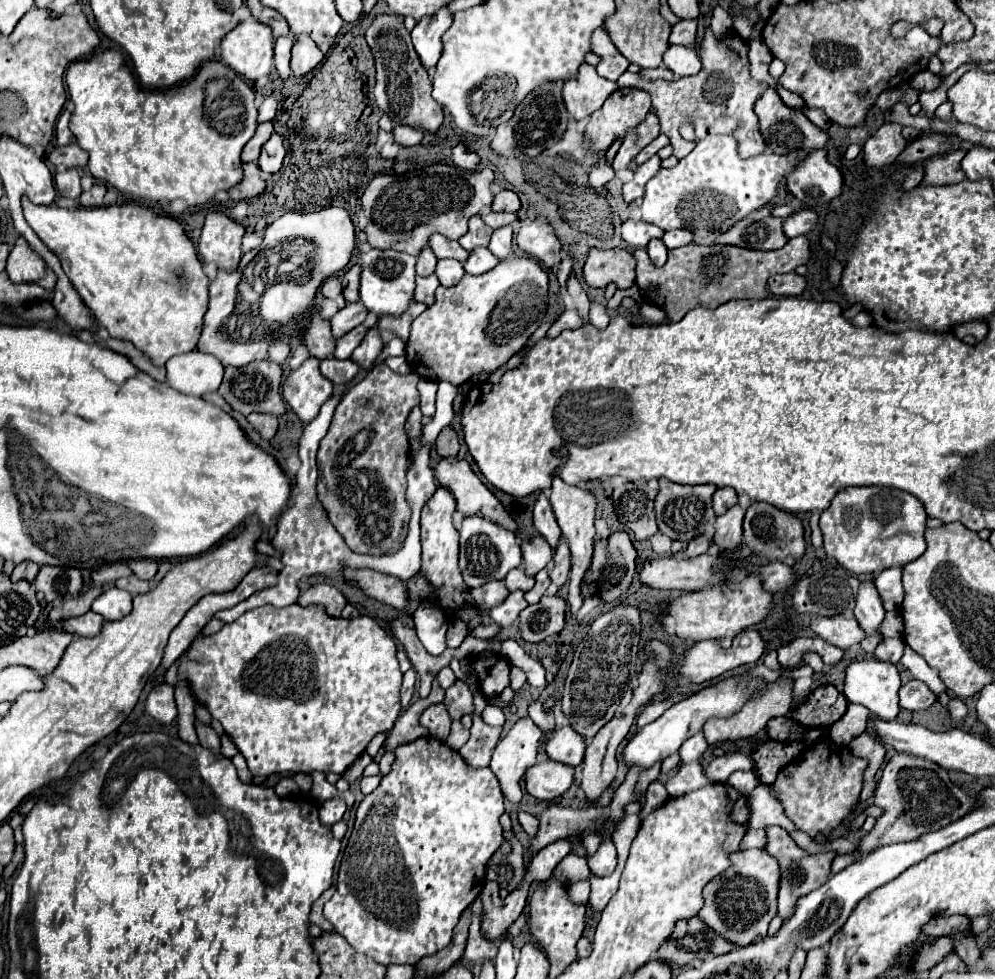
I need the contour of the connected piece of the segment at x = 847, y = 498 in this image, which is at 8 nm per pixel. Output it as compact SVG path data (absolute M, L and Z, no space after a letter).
M886 486L842 488L820 516L824 550L856 576L870 576L890 566L904 566L926 550L924 504L910 492Z

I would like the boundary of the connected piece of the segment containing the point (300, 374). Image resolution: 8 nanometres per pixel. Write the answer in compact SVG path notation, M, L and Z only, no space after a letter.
M308 358L300 368L292 370L282 384L284 400L306 424L318 416L318 408L326 402L326 398L330 398L330 392L334 390L332 382L320 374L318 364L320 360Z

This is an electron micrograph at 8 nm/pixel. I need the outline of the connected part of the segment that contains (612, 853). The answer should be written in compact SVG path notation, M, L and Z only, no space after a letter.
M608 836L602 840L596 854L588 858L588 866L590 866L592 876L598 876L598 878L610 876L614 872L614 868L616 868L616 848L614 848L614 844Z

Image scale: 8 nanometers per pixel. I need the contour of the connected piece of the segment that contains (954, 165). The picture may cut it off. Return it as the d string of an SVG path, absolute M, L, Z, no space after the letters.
M950 150L942 156L934 156L926 162L926 176L922 180L924 186L938 186L938 184L958 184L966 180L964 170L960 168L962 158L966 156L964 150Z

